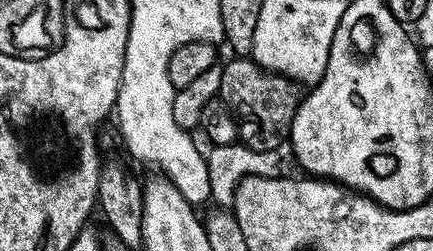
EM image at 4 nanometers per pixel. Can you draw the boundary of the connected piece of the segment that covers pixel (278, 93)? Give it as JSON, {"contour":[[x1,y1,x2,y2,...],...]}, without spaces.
{"contour":[[231,58,228,64,222,65,221,90,218,99,222,100,231,109,231,115,235,117,238,126,238,139,247,147,258,152,273,152,280,146,279,143,286,141,291,135,291,123,295,112,299,108,300,97,295,96,296,85,285,76,276,76,273,72,264,72,261,65,251,58]]}

